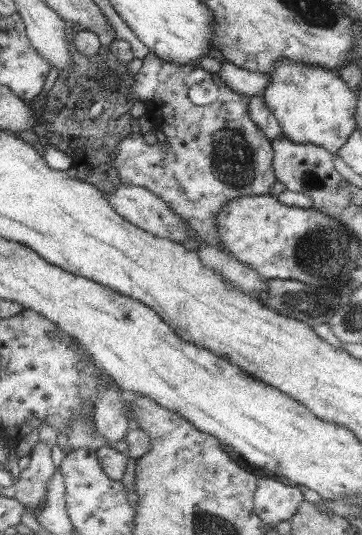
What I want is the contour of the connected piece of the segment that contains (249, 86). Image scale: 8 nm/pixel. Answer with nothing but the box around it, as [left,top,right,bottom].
[217,61,268,97]

